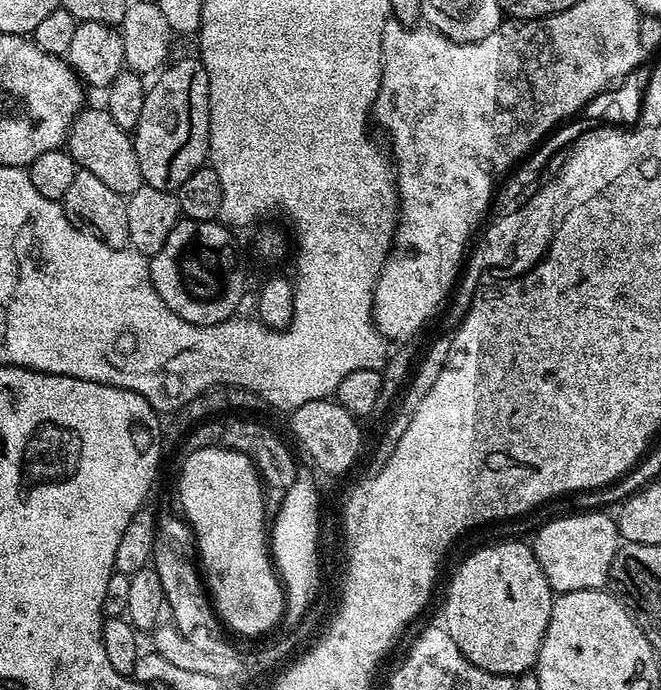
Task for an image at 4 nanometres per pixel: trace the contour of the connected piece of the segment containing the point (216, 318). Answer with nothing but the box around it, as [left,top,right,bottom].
[148,218,244,328]

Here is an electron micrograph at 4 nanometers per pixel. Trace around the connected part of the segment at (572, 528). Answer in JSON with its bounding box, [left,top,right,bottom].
[530,510,622,594]

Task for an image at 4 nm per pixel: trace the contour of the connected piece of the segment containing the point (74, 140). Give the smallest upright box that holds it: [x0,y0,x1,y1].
[66,107,145,198]

